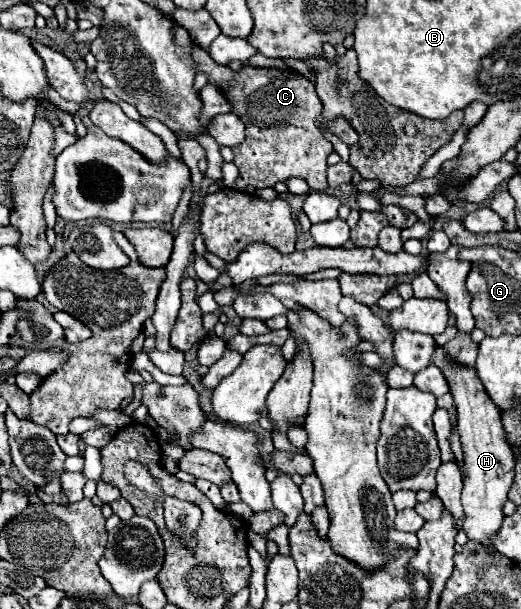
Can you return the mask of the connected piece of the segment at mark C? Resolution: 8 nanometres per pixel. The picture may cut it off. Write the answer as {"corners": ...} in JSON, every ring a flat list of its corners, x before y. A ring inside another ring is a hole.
{"corners":[[196,48,194,58,198,72,208,74,208,82,216,84,226,98,234,104,234,114,246,124,246,140,234,148,234,164,240,170,236,188,244,190,248,184,254,188,272,188,290,176,298,176,308,182,312,190,326,190,326,158,332,152,332,144,322,136,316,120,326,122,328,130,340,136,348,146,356,144,358,134,352,132,350,124,342,118,324,120,322,102,316,96,314,84,300,76,298,72,280,72,244,66,240,72,230,70,212,62,206,50]]}

